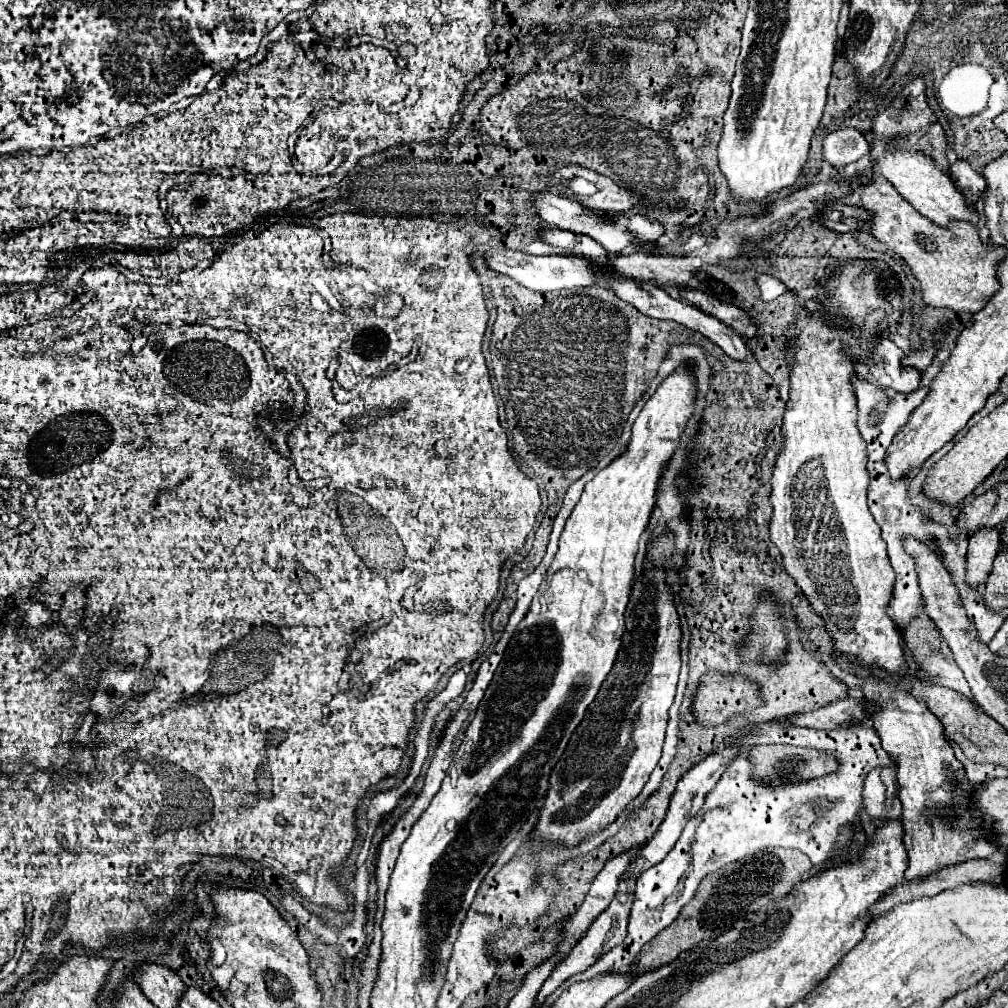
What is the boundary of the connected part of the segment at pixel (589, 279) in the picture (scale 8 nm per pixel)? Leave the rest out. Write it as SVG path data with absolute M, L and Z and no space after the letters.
M508 250L508 252L486 252L484 262L490 270L510 276L514 282L538 290L538 292L550 292L560 288L578 288L578 286L592 286L596 282L596 276L590 268L590 264L576 256L536 256L520 250Z

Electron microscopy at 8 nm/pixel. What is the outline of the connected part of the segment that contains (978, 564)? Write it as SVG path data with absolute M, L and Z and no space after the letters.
M982 528L968 538L968 582L982 584L1002 546L1000 528Z

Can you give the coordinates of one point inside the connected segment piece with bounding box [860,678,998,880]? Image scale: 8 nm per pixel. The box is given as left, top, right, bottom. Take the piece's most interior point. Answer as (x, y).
(931, 778)

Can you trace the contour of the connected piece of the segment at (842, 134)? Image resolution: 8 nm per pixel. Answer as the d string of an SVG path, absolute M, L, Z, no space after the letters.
M842 128L824 138L824 158L834 166L842 168L852 164L854 160L866 156L870 152L870 144L862 132L854 128Z

